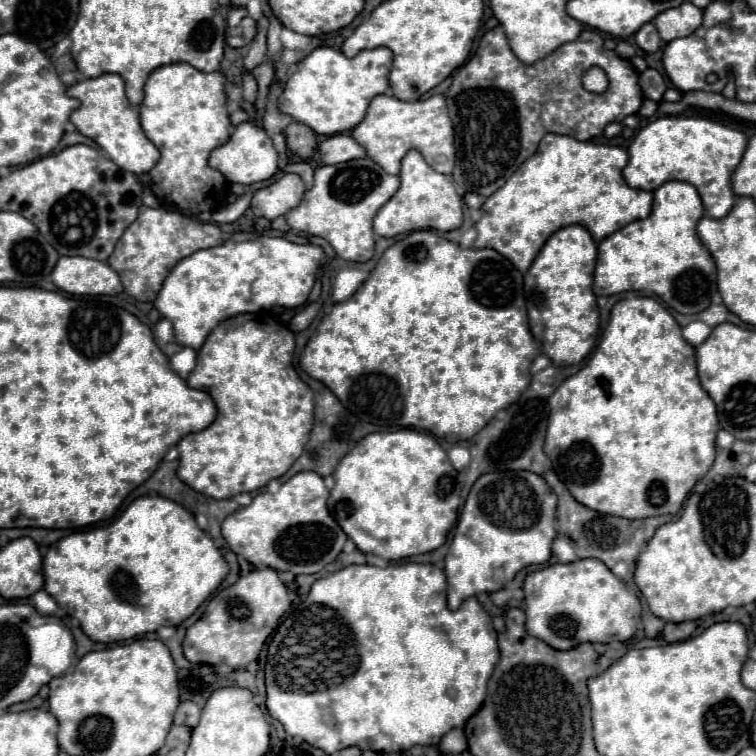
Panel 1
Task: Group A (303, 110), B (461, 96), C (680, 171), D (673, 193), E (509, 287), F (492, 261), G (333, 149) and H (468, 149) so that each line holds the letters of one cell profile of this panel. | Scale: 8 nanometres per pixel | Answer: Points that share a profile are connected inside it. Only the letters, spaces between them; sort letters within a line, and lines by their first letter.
A
B H
C
D
E F
G

